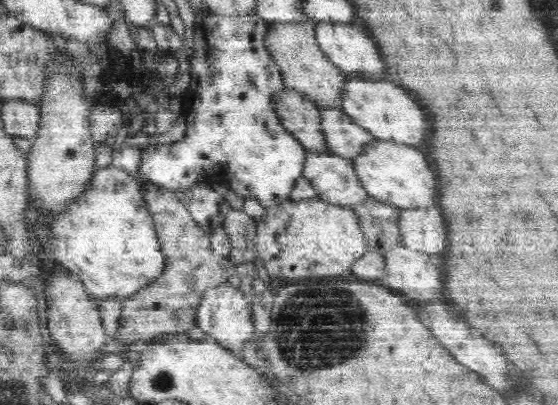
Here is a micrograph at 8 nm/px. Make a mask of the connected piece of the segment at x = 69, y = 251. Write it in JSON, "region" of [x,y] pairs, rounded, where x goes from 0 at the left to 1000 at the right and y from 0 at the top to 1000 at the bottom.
{"region":[[[210,402],[174,420],[167,444],[167,472],[140,491],[124,521],[95,553],[95,595],[102,607],[102,640],[140,679],[154,716],[188,743],[204,738],[217,748],[238,736],[262,709],[274,706],[296,669],[301,635],[290,620],[289,595],[281,585],[274,526],[267,521],[258,462],[253,447]]]}

